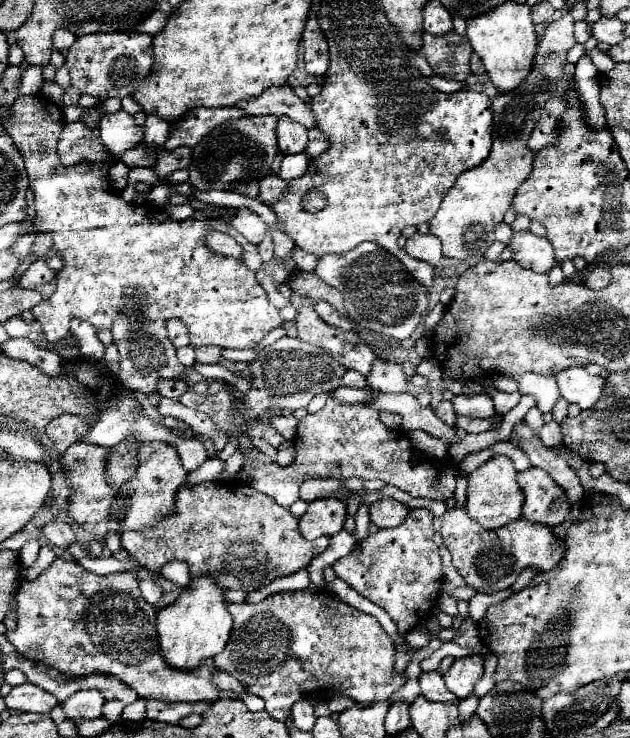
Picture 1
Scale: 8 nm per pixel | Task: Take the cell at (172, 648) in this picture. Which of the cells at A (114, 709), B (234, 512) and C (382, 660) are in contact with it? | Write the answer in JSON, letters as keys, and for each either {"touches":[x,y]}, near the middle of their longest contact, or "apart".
{"A":"apart","B":{"touches":[213,577]},"C":{"touches":[230,631]}}

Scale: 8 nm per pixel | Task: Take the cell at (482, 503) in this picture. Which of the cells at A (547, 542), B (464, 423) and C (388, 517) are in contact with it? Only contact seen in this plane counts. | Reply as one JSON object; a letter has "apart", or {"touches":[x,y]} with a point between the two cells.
{"A":{"touches":[482,525]},"B":"apart","C":"apart"}

